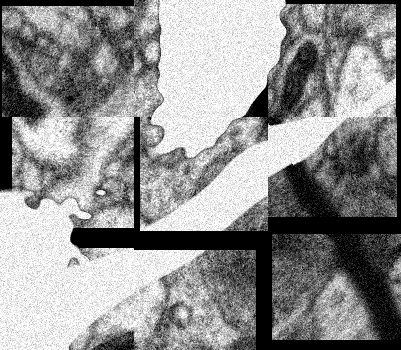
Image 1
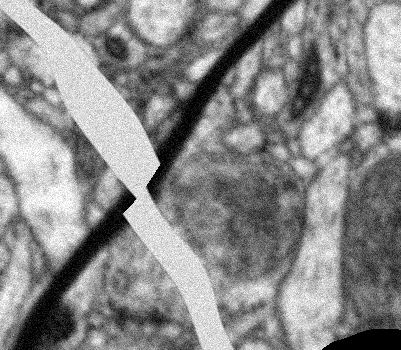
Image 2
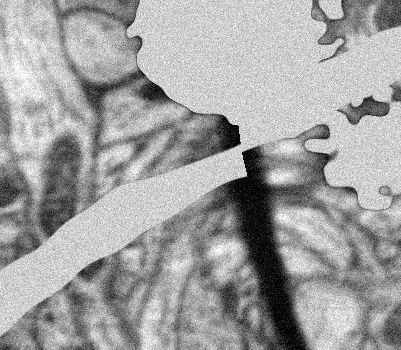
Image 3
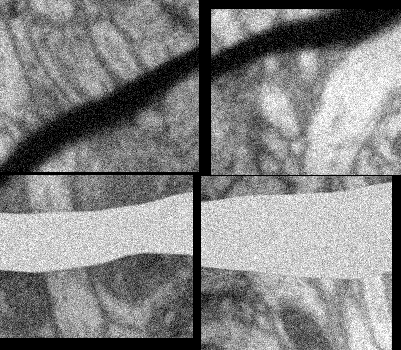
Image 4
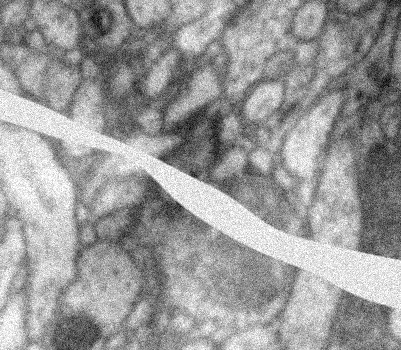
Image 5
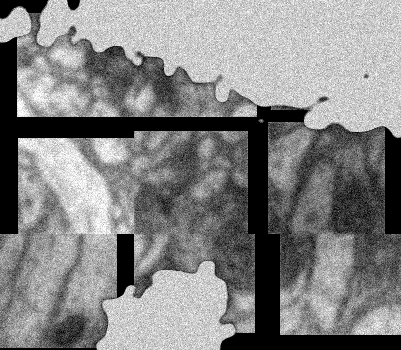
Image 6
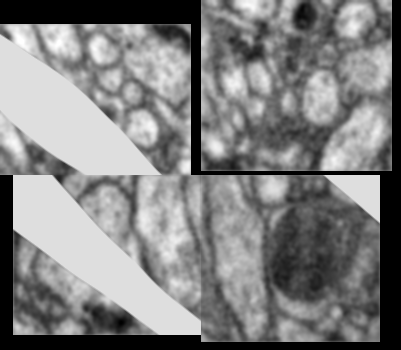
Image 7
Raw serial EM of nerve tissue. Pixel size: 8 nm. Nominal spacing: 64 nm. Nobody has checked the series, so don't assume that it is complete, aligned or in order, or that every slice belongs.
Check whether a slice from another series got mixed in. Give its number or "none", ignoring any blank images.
3

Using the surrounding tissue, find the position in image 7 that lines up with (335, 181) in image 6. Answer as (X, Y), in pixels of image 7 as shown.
(214, 179)

